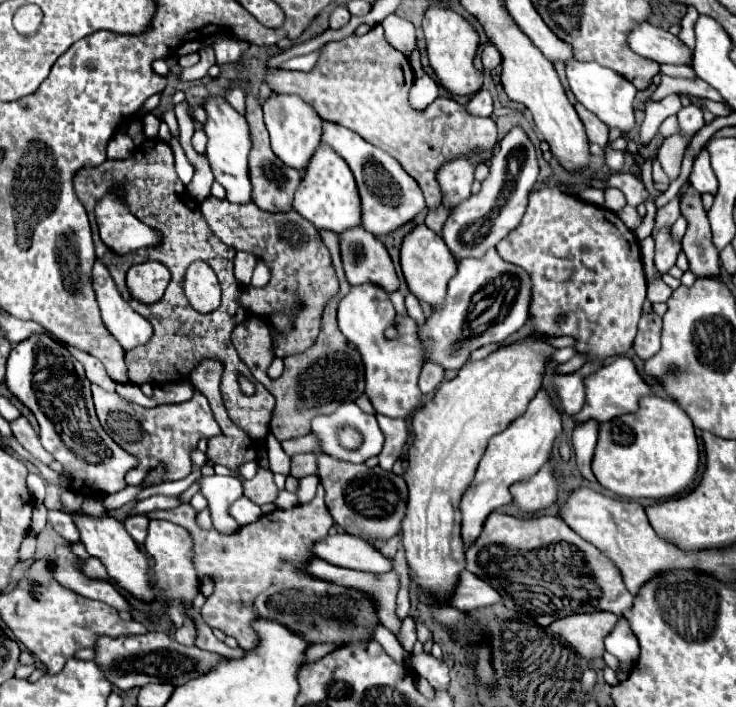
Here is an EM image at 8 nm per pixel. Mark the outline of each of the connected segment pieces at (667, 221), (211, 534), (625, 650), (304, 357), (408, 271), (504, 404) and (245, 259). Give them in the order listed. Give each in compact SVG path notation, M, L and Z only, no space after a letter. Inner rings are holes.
M685 180L685 184L679 189L677 197L675 197L673 201L669 201L663 209L657 211L657 223L655 223L655 231L653 231L653 233L657 233L659 227L665 227L665 225L673 225L673 223L675 223L675 219L677 219L679 213L681 213L681 209L679 208L679 195L688 184L690 184L690 181Z
M319 485L313 501L285 511L275 509L261 515L255 523L239 527L231 535L219 535L215 527L199 527L195 519L197 511L191 505L181 505L169 511L153 511L147 517L183 525L191 533L199 581L203 577L211 577L215 583L213 595L201 609L201 617L211 629L219 629L237 639L241 649L247 651L257 641L255 631L251 629L251 621L255 617L275 617L291 631L303 635L303 639L311 645L349 645L355 641L369 641L371 631L377 625L373 601L363 599L357 605L351 589L313 579L303 571L307 557L311 557L311 543L327 537L333 527L333 517L329 515L323 497L325 491Z
M619 619L615 629L605 637L605 649L615 655L621 663L635 663L639 657L639 643L631 633L625 619Z
M319 231L321 241L327 245L331 253L331 261L335 267L335 275L339 279L339 293L331 297L331 301L325 305L323 319L321 319L321 333L307 351L285 357L285 369L279 379L263 377L259 379L261 385L275 397L275 409L271 419L271 433L277 437L277 441L303 437L309 433L309 423L315 415L329 415L339 405L355 401L365 391L365 369L359 353L349 349L349 341L343 337L343 333L337 327L337 303L347 295L351 285L345 279L341 257L339 257L339 241L335 233Z
M415 225L403 237L403 243L399 249L399 261L401 261L403 277L407 281L409 291L419 301L427 301L429 305L441 305L445 299L445 293L447 293L447 283L457 271L457 261L453 259L451 251L443 243L443 239L427 225Z
M517 341L509 347L501 347L481 361L465 363L455 379L443 381L435 397L415 411L411 419L415 439L409 447L409 455L407 455L409 467L403 475L409 487L409 499L407 499L407 513L403 519L401 539L407 551L409 569L413 573L415 583L421 589L431 591L433 595L439 597L447 597L453 593L459 571L465 569L459 499L475 475L479 459L485 453L487 441L499 431L503 431L509 425L509 421L515 421L515 417L523 415L529 401L539 391L545 363L553 351L555 349L551 345L533 343L533 341Z
M237 251L235 253L235 261L233 261L233 267L235 267L235 277L241 285L249 285L251 281L251 275L253 275L253 267L257 263L257 257L251 255L251 253L245 253L245 251Z

